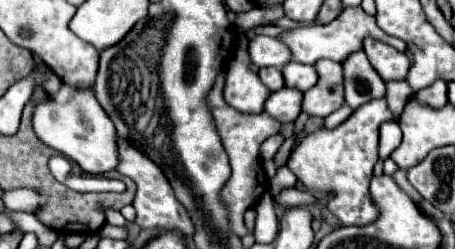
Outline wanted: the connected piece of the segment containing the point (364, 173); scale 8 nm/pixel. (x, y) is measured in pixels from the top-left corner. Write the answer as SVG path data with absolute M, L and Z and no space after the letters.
M386 98L372 100L372 102L356 108L354 114L346 122L342 122L340 126L336 126L336 128L318 128L316 132L304 136L302 142L292 150L292 154L288 158L286 166L296 174L296 178L308 190L332 194L332 198L328 200L328 208L346 226L366 226L366 224L372 224L378 218L378 206L372 202L368 186L370 186L370 178L372 178L372 168L378 160L378 128L386 120L396 120L396 116L392 114L392 110L386 104Z

